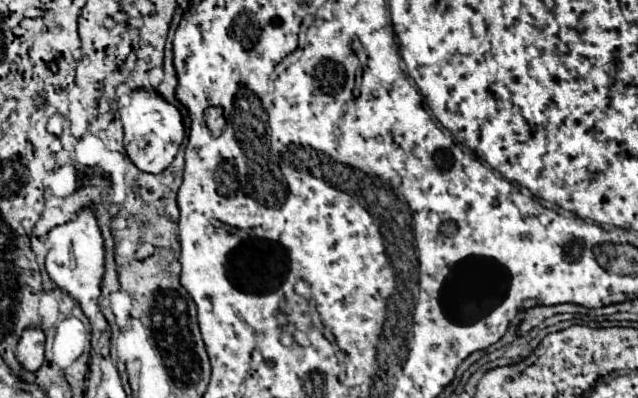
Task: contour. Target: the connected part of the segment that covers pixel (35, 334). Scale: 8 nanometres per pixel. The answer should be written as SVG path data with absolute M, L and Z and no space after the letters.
M26 328L18 342L18 360L26 370L38 370L44 362L44 330Z

